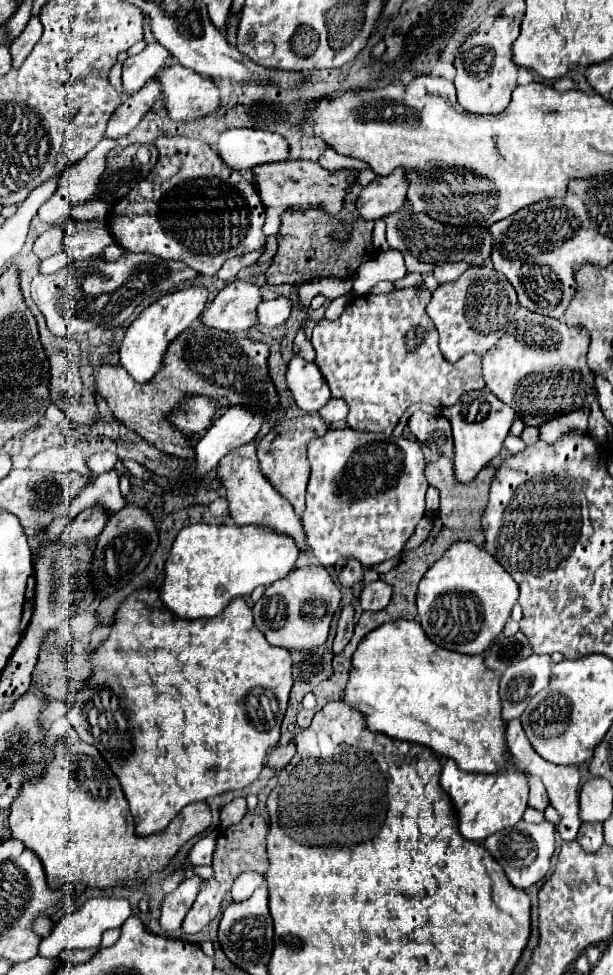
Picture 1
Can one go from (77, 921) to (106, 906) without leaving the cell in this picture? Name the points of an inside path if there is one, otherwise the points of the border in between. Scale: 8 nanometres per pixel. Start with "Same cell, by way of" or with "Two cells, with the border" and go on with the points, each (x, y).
Same cell, by way of (90, 909)

